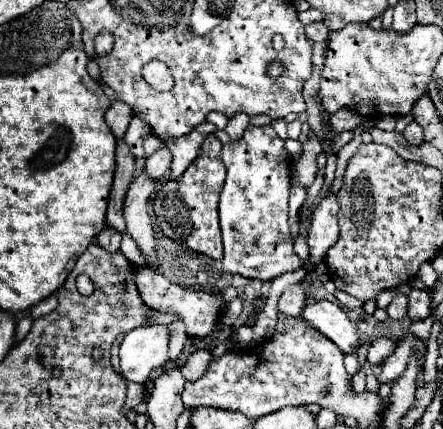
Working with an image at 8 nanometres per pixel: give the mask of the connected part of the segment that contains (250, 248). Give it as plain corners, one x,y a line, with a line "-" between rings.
249,125
239,141
223,145
227,179
219,201
219,221
225,245
223,269
247,279
271,281
295,271
303,261
293,251
287,223
287,201
291,189
291,155
271,125

